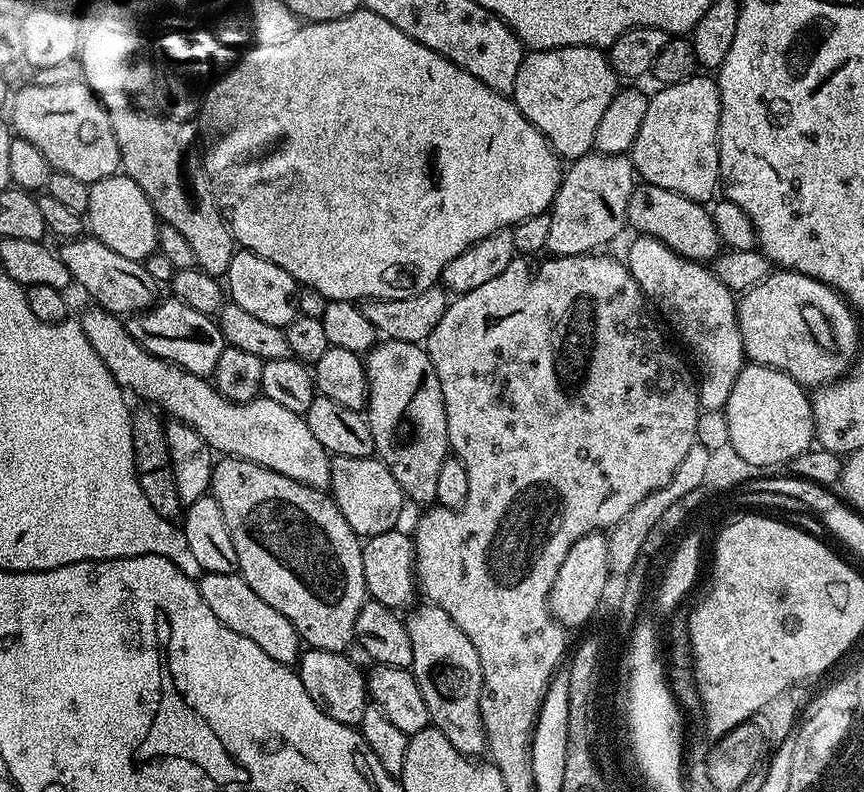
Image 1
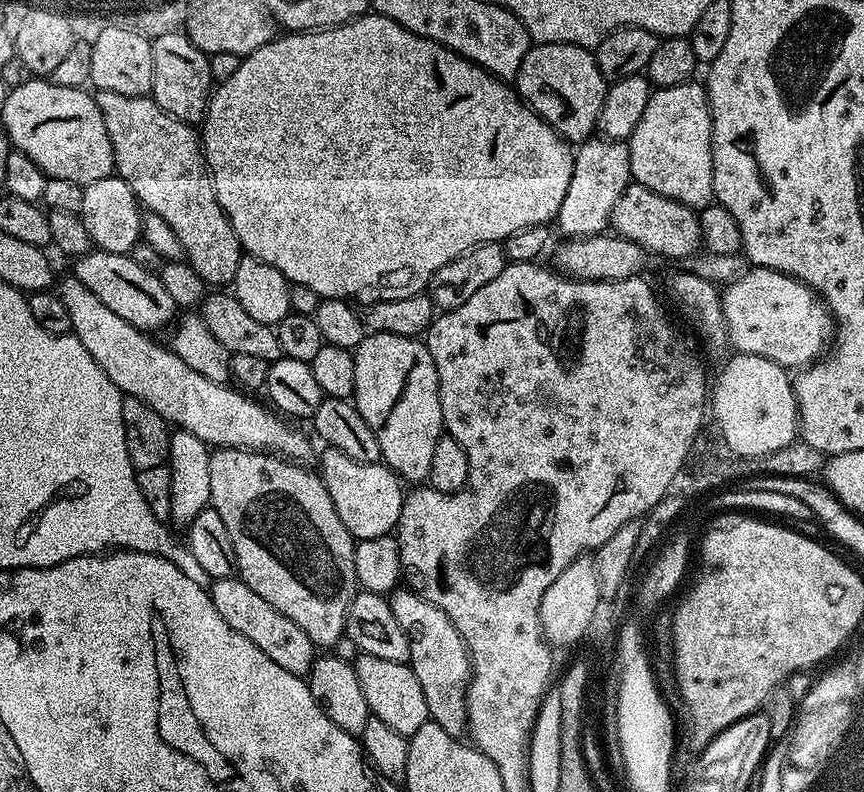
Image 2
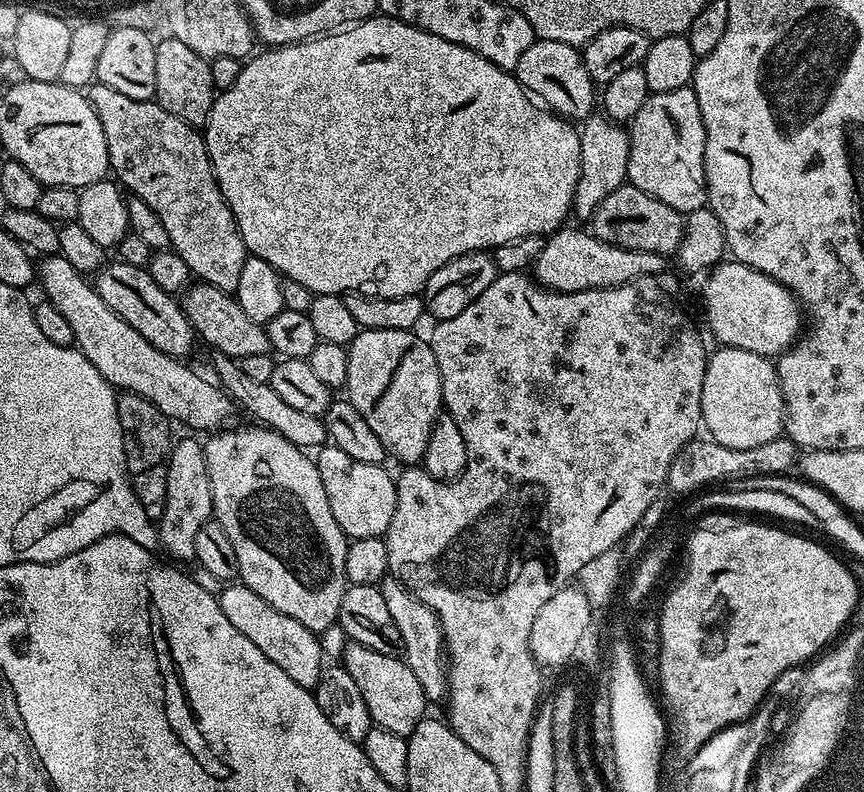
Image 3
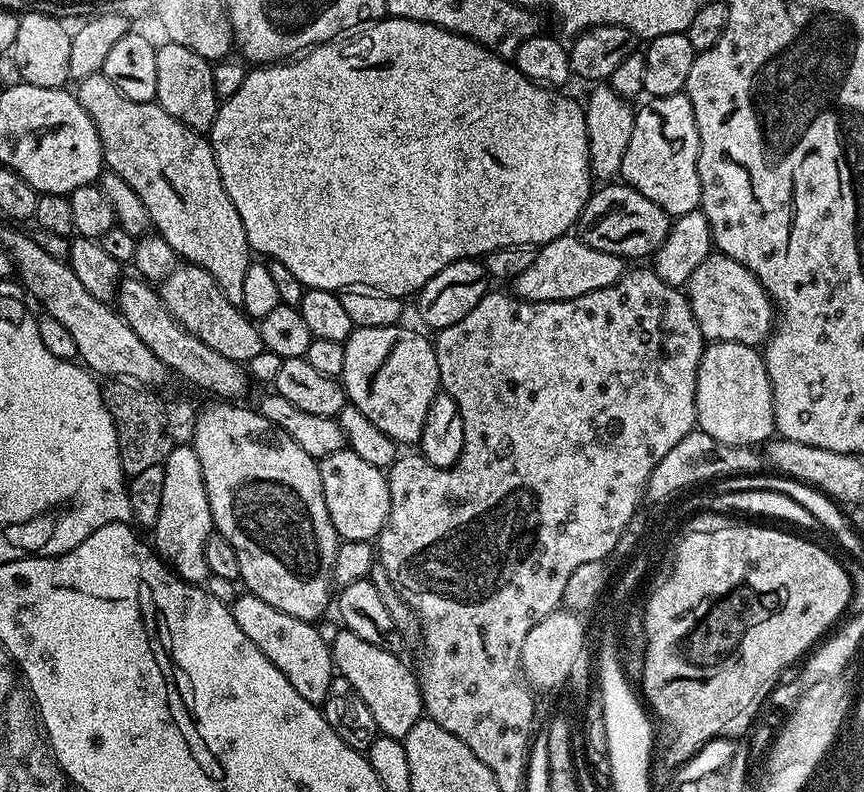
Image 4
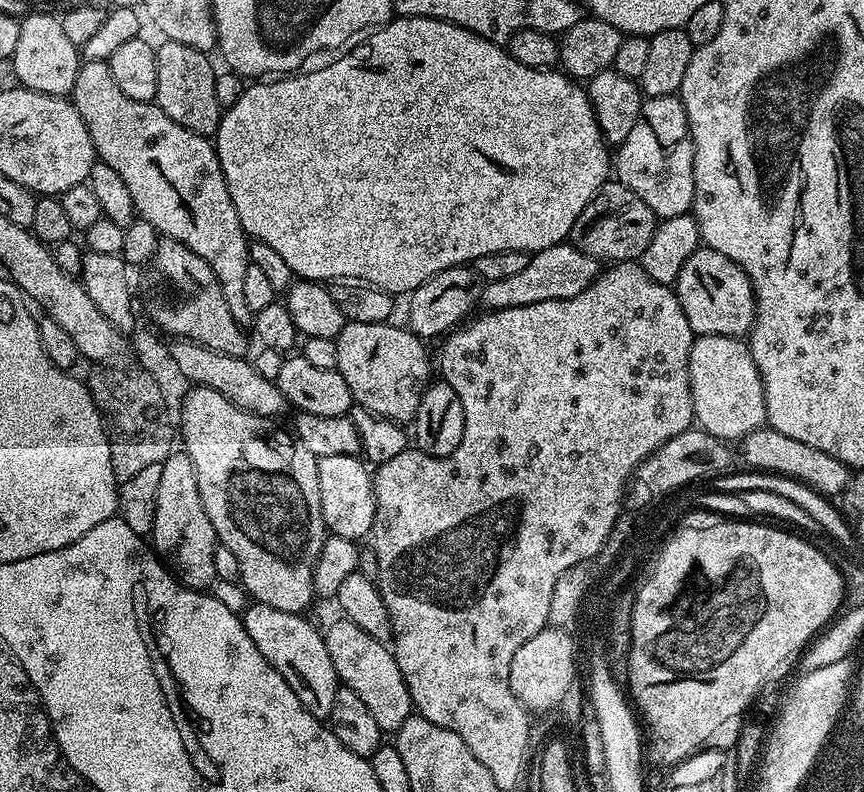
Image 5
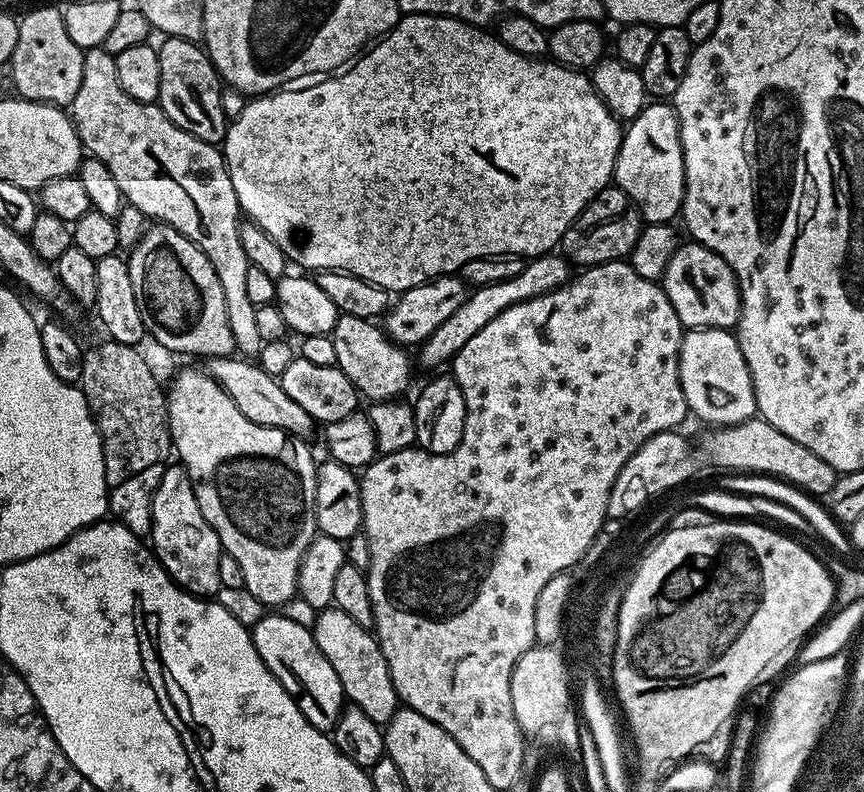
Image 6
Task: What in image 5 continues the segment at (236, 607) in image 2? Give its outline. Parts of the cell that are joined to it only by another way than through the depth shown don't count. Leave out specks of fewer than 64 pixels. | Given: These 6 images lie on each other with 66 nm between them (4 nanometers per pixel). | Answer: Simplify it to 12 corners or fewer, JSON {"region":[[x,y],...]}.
{"region":[[249,603],[244,629],[314,718],[334,710],[323,631]]}

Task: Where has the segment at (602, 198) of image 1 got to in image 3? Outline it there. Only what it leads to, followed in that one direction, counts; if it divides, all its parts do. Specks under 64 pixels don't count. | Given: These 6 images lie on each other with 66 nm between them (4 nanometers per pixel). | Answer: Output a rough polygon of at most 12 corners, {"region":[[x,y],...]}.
{"region":[[583,121],[572,212],[590,218],[628,179],[630,132]]}

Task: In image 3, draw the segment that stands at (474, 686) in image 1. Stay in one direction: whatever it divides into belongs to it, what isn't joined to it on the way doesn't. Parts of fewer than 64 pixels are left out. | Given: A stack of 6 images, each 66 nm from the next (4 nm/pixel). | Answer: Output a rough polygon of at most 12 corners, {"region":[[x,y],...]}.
{"region":[[392,575],[378,585],[425,701],[448,695],[446,645],[430,606]]}

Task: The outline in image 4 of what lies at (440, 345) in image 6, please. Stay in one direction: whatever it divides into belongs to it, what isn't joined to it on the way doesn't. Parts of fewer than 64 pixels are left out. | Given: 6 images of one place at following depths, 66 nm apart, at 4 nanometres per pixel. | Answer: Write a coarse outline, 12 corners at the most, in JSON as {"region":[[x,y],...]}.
{"region":[[569,234],[512,282],[521,300],[566,301],[616,284],[623,257]]}

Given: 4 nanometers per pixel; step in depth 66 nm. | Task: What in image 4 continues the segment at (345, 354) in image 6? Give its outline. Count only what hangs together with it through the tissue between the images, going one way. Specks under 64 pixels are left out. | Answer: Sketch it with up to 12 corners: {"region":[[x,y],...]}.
{"region":[[353,327],[339,379],[397,446],[441,391],[433,341]]}

